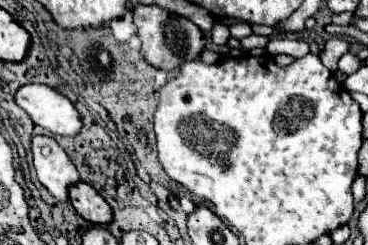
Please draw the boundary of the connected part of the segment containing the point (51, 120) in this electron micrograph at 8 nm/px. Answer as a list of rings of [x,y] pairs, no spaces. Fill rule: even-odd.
[[[26,84],[16,92],[16,104],[24,108],[34,124],[58,136],[76,136],[82,130],[82,114],[56,88]]]

